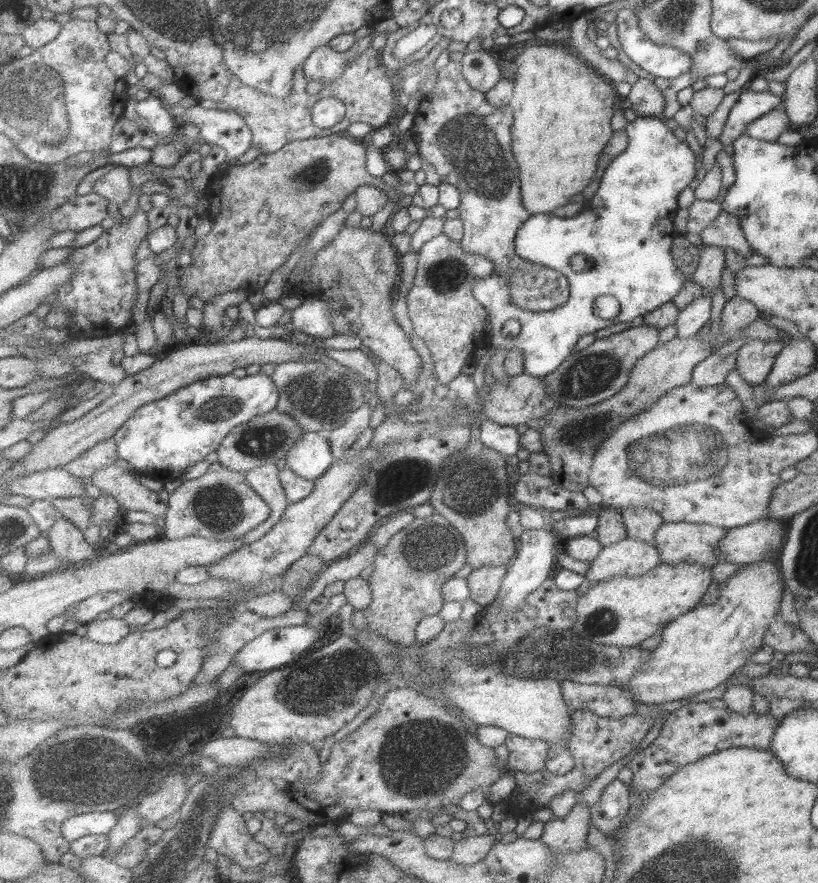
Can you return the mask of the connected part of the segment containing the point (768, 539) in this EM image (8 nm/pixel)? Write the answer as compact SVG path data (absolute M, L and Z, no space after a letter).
M763 519L727 529L716 552L719 563L747 565L765 556L778 556L783 546L783 521Z

